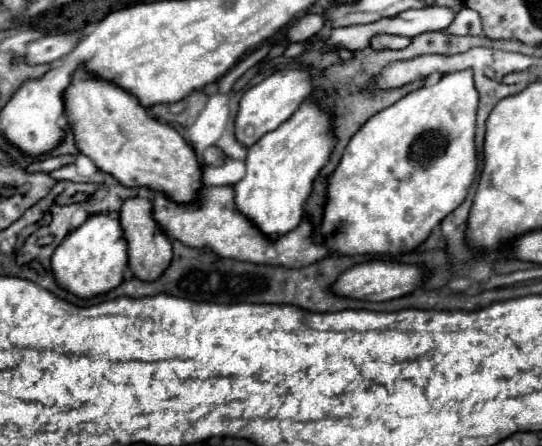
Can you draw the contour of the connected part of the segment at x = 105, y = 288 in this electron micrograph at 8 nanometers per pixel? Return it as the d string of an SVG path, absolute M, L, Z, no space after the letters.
M103 212L89 216L57 246L51 266L59 286L67 288L79 298L93 298L117 288L123 282L123 272L127 268L127 242L123 238L119 214L113 216Z

